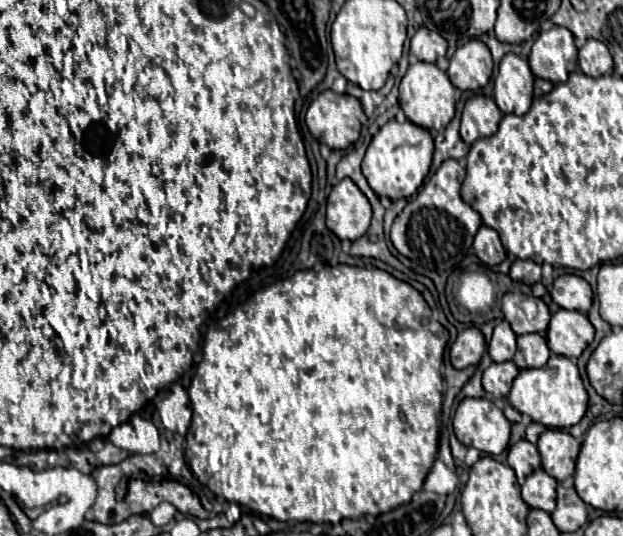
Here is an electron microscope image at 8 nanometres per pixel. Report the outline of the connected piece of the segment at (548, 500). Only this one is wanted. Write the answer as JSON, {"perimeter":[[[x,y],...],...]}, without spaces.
{"perimeter":[[[538,468],[538,472],[532,472],[526,478],[522,486],[522,498],[530,508],[552,512],[556,508],[556,486],[558,482]]]}

